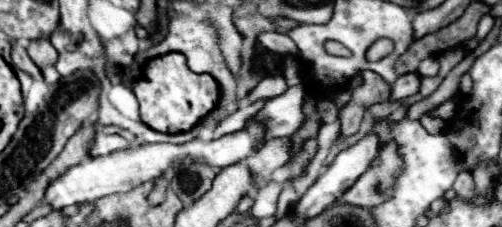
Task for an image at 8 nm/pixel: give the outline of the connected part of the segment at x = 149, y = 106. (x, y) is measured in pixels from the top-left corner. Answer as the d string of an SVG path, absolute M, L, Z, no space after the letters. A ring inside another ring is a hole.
M168 52L168 56L156 56L142 68L142 76L130 84L140 104L140 118L144 124L158 132L188 132L200 122L218 102L218 84L210 74L196 74L188 68L186 58L180 52Z

